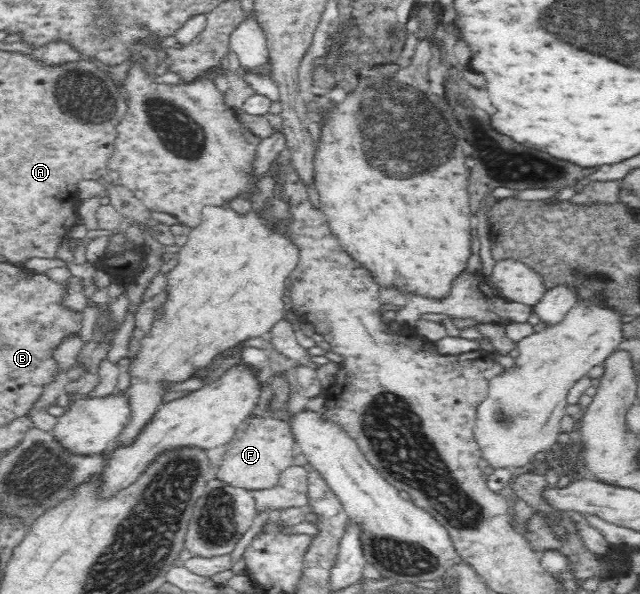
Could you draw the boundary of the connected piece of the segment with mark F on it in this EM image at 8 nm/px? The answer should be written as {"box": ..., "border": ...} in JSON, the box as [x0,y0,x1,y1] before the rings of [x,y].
{"box":[217,412,297,490],"border":[[[258,412],[244,421],[237,433],[239,435],[225,445],[226,451],[219,462],[217,479],[247,490],[269,489],[277,485],[280,474],[293,466],[297,452],[294,435],[287,421]]]}

